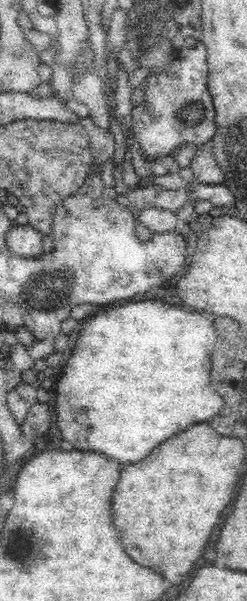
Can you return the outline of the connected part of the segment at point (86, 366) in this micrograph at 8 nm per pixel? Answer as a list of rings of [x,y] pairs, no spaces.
[[[161,300],[125,304],[85,317],[73,354],[65,362],[57,384],[55,410],[59,416],[59,435],[79,450],[101,452],[121,464],[133,464],[145,458],[159,442],[165,442],[187,426],[205,423],[226,412],[223,399],[209,386],[213,338],[213,326],[201,314],[185,312]]]

